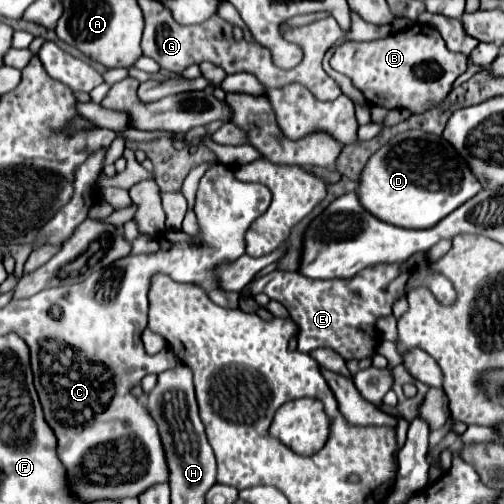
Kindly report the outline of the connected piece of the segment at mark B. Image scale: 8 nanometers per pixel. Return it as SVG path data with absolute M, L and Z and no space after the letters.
M413 24L413 28L393 32L381 40L343 42L331 58L331 68L349 76L371 106L407 108L413 114L421 114L443 102L455 78L467 70L467 60L449 52L435 28Z

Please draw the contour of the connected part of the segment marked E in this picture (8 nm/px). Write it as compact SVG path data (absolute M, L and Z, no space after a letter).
M427 254L411 256L407 264L379 264L379 268L365 268L359 276L351 280L311 280L299 272L275 270L267 276L253 280L245 290L255 296L265 292L271 300L281 302L291 318L299 326L299 350L311 352L315 348L327 346L339 352L345 360L373 356L373 348L379 342L379 332L375 320L391 314L393 302L407 294L415 286L429 286L433 296L443 304L451 306L457 300L453 284L439 274L431 274Z

